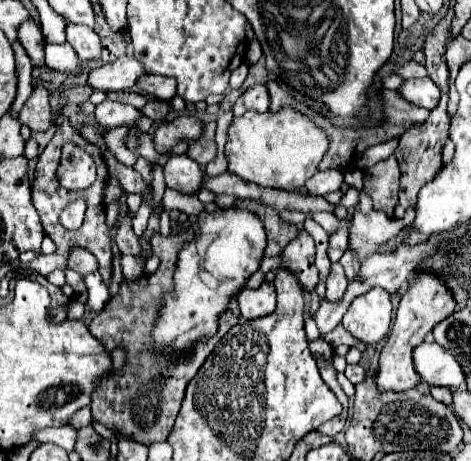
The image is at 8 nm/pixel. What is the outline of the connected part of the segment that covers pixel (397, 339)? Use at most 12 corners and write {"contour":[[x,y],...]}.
{"contour":[[439,276],[409,278],[381,350],[377,386],[421,384],[413,350],[455,312]]}

